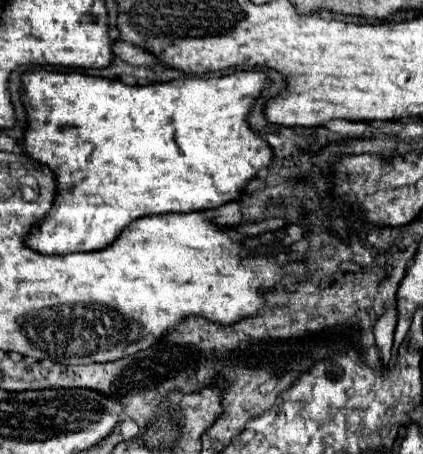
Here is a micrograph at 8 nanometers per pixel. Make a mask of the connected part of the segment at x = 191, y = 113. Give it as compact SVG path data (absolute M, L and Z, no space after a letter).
M32 70L26 74L26 88L24 88L24 104L28 112L28 132L24 136L24 148L28 156L34 160L48 164L58 176L58 196L54 208L46 214L40 226L34 228L28 236L28 244L38 250L40 254L70 254L70 252L96 252L110 246L120 232L130 226L134 220L150 216L150 214L164 214L164 212L196 212L196 210L212 210L220 208L232 200L240 200L240 194L246 190L250 180L258 176L260 170L270 168L274 162L274 150L262 140L248 122L250 110L254 102L260 98L262 90L270 86L270 78L264 72L242 70L232 72L226 76L212 76L212 78L178 78L170 82L156 82L148 86L128 86L120 80L88 76L80 72L48 72L48 70Z

